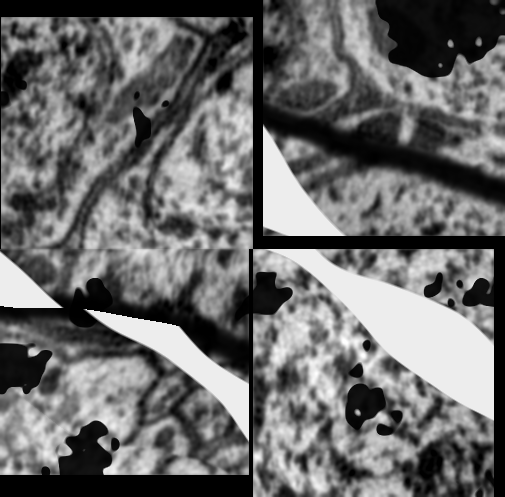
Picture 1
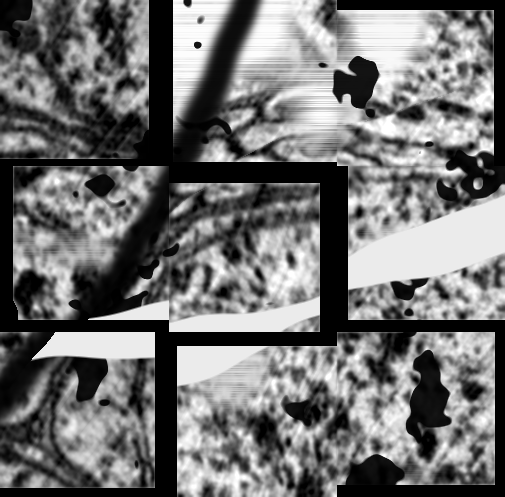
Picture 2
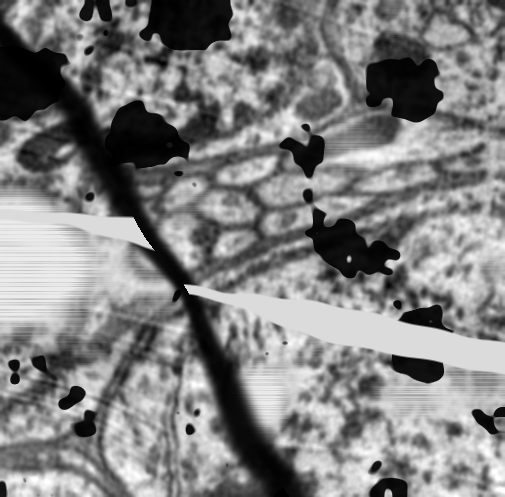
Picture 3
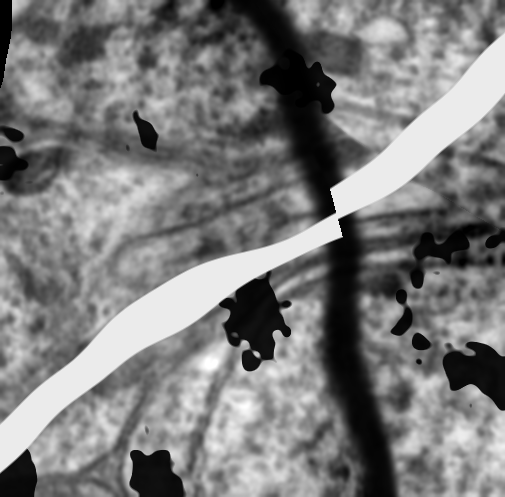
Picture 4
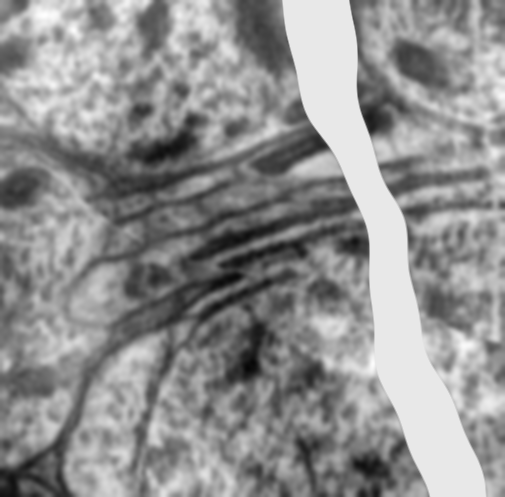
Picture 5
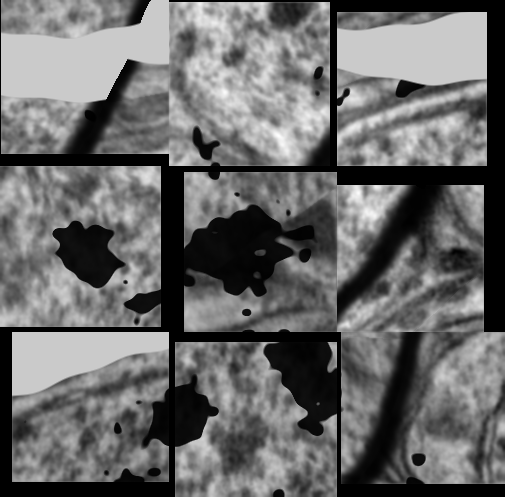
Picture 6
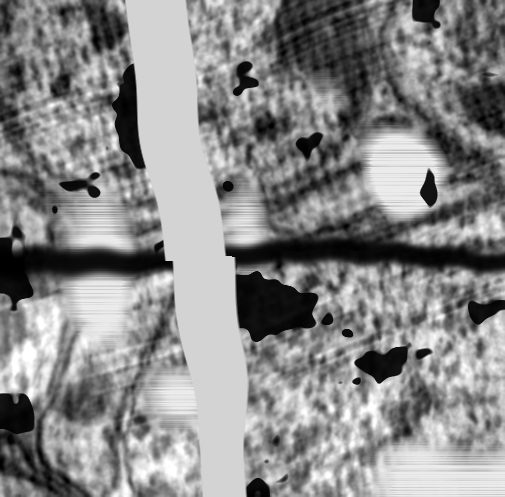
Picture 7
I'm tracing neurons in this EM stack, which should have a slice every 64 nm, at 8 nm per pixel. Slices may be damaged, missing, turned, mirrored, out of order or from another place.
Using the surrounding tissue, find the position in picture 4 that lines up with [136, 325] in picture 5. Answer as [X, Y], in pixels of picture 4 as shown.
[199, 333]

